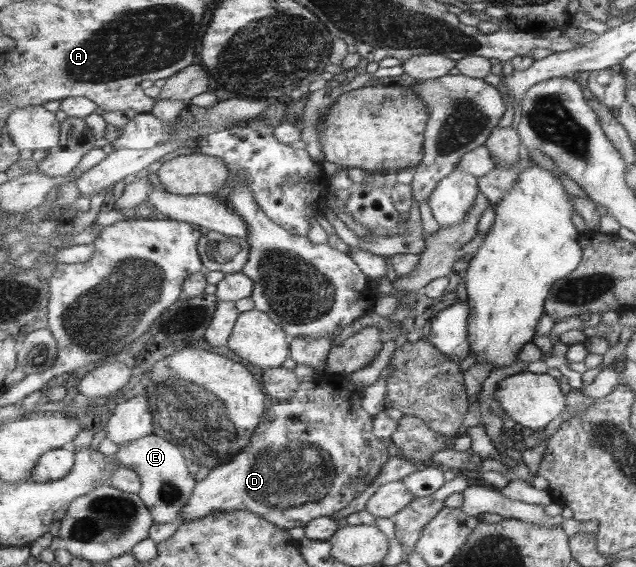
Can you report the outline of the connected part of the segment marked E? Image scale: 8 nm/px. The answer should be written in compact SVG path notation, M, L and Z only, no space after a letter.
M153 432L139 440L132 440L118 446L117 452L113 453L112 457L122 462L123 466L139 473L142 489L138 495L145 501L147 508L152 511L154 522L169 524L180 516L198 483L189 472L189 464L193 461L189 459L180 445Z

